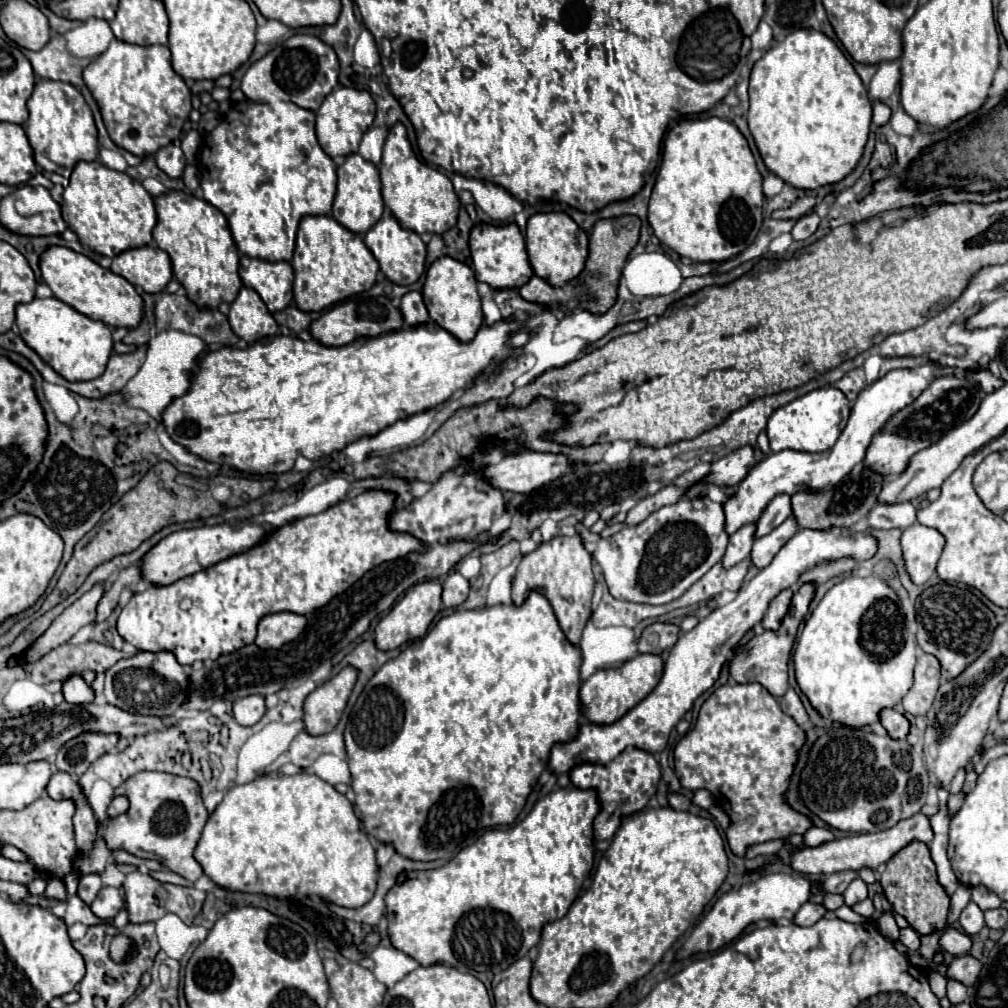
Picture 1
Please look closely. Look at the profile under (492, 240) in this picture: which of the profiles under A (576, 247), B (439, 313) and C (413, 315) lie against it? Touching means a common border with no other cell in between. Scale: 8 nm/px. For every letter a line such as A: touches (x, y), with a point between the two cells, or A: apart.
A: touches (527, 254)
B: touches (474, 273)
C: apart

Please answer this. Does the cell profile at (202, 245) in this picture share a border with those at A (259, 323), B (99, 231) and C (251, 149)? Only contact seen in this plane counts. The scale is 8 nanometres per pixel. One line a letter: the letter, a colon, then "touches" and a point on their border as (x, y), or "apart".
A: touches (237, 294)
B: touches (156, 220)
C: touches (227, 223)

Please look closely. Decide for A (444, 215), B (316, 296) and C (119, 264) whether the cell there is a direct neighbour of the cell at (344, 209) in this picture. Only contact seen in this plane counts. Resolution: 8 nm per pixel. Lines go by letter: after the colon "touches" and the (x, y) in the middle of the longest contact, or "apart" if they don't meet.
A: touches (380, 187)
B: touches (344, 225)
C: apart

